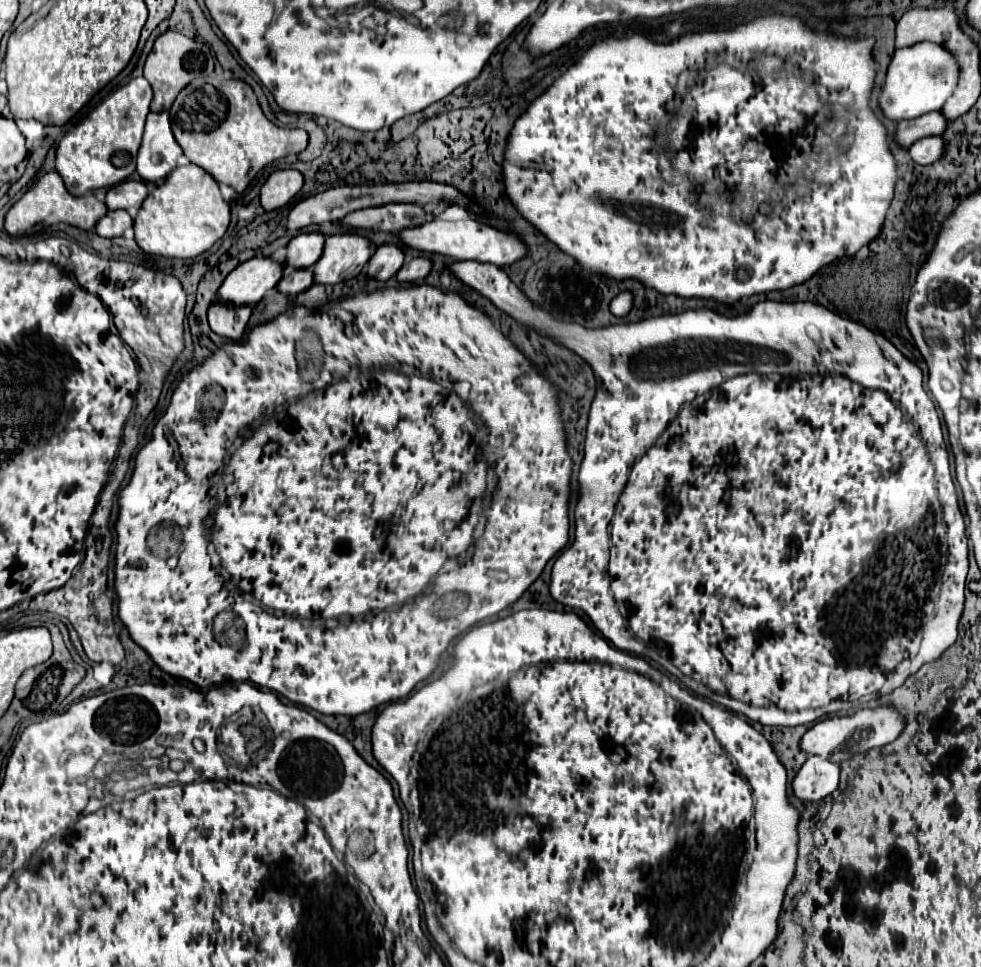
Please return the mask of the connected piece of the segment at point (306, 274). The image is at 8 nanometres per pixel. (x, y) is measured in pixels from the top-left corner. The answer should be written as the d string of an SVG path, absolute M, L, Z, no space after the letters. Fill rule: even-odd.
M292 270L278 282L276 290L286 296L296 296L310 286L312 286L312 270Z

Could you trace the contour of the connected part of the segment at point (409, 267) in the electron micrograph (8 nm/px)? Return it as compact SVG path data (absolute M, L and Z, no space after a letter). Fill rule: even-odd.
M412 258L396 272L396 280L400 284L414 284L418 280L424 280L428 272L430 272L430 262L426 258Z

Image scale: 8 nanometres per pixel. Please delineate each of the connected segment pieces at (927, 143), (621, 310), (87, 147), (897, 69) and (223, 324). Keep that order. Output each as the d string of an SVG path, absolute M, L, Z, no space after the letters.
M942 136L922 138L922 140L914 142L914 144L908 148L910 158L912 158L916 164L922 164L922 166L940 160L942 152L944 152L944 140L942 140Z
M624 290L624 292L620 292L620 294L611 301L609 310L614 316L623 318L632 310L632 304L634 304L632 300L634 300L632 292L630 292L630 290Z
M134 78L96 106L60 140L56 148L56 172L72 196L84 196L96 188L110 188L134 174L150 100L152 88L148 80Z
M920 42L918 46L900 48L894 52L888 64L884 86L878 96L878 106L882 114L892 122L918 118L922 114L940 110L944 102L952 96L956 82L958 82L958 66L944 46Z
M212 304L210 310L208 310L210 328L218 336L224 336L224 338L228 338L232 342L240 342L242 340L250 316L252 316L252 308L250 306L234 308L234 306Z

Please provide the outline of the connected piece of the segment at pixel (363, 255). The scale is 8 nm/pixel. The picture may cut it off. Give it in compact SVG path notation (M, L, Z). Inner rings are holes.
M334 234L324 242L322 258L312 266L314 284L338 284L358 276L370 258L370 242L358 234Z

